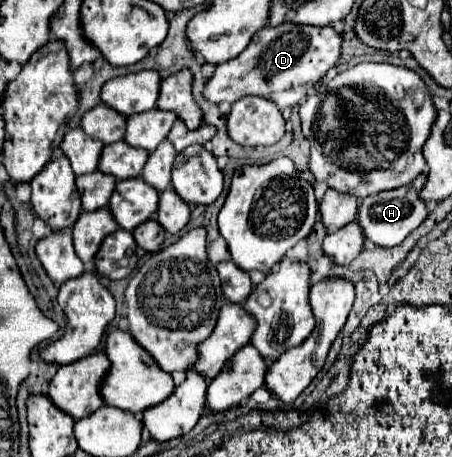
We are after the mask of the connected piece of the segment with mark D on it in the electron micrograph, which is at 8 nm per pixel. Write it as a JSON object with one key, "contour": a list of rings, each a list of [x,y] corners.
{"contour":[[[280,24],[280,26],[266,26],[262,32],[254,34],[254,40],[248,44],[246,52],[238,56],[238,60],[230,60],[230,64],[216,66],[212,78],[204,88],[204,98],[220,104],[220,102],[236,102],[242,96],[264,96],[278,104],[280,110],[298,106],[302,98],[308,96],[310,90],[322,80],[322,76],[340,62],[342,56],[342,34],[336,32],[332,26],[298,26],[298,24]]]}

